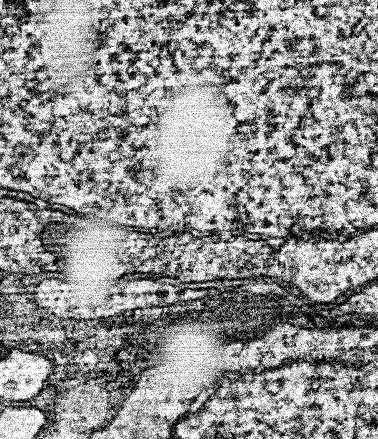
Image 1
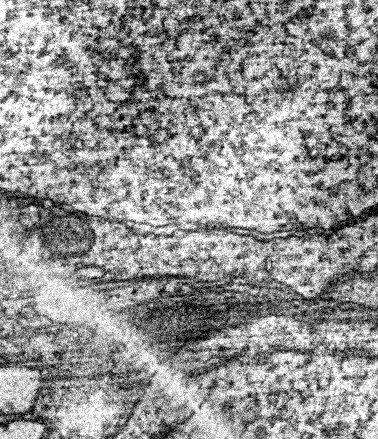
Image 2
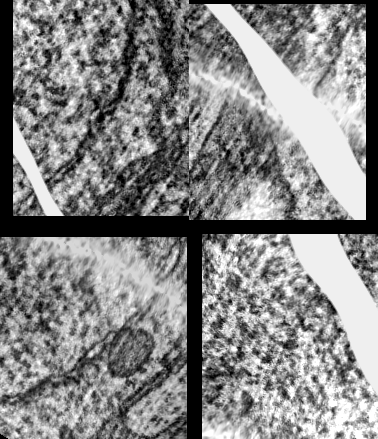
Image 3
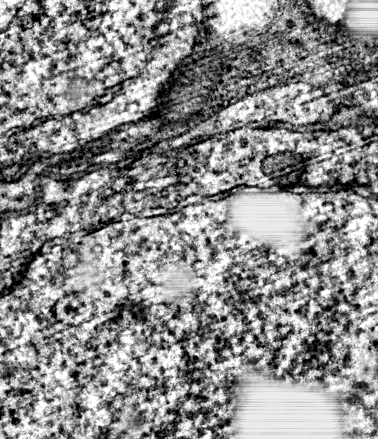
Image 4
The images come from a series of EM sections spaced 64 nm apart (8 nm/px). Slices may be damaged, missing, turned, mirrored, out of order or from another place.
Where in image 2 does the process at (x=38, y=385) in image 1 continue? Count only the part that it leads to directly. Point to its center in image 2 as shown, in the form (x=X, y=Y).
(x=10, y=390)

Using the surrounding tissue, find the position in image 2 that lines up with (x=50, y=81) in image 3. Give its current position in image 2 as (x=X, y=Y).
(x=298, y=167)

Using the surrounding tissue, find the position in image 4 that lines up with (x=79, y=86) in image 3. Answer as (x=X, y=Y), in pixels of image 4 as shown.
(x=72, y=277)

